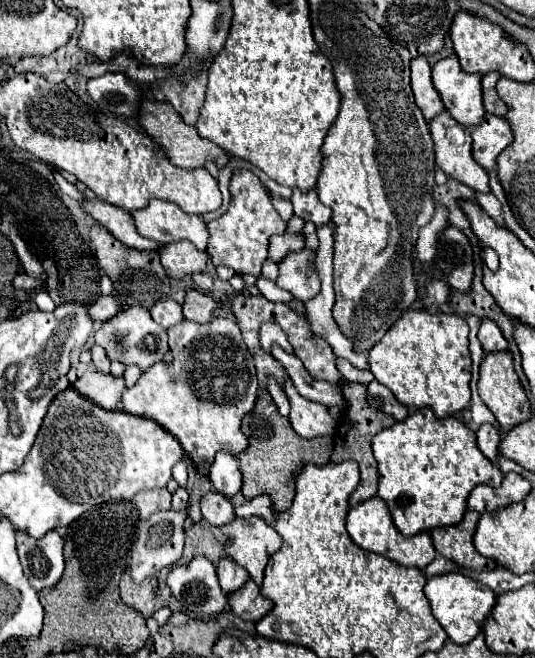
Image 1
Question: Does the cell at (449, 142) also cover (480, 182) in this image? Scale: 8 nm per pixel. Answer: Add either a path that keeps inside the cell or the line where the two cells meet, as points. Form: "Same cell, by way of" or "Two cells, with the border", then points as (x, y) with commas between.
Same cell, by way of (461, 161)

